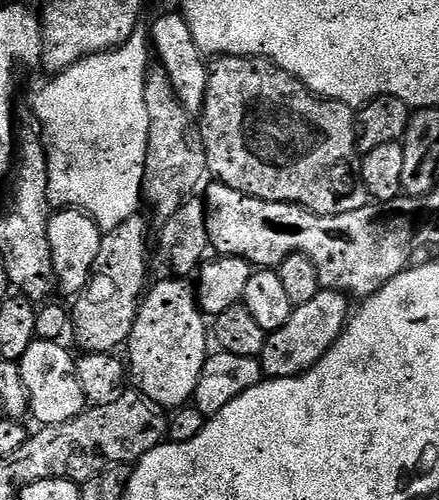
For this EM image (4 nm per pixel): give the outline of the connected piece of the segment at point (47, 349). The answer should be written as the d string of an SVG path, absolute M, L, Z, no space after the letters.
M36 338L25 350L25 354L17 363L21 370L21 380L25 382L25 390L31 403L30 415L35 416L36 425L46 426L69 422L69 418L77 418L89 407L85 390L77 378L75 369L76 357L57 340L41 340Z

